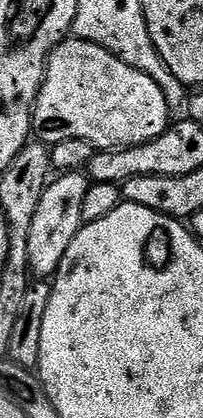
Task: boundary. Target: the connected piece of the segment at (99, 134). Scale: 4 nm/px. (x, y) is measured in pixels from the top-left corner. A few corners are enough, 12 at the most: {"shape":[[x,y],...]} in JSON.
{"shape":[[68,37],[37,111],[54,141],[145,145],[173,122],[153,77]]}

